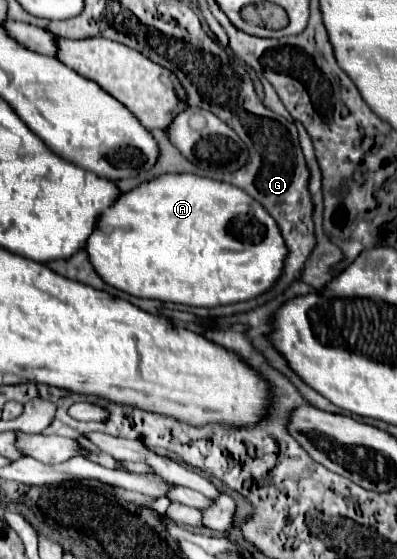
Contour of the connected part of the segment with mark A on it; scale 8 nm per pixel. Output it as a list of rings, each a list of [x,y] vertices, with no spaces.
[[[192,173],[160,175],[150,183],[122,193],[120,201],[106,209],[86,243],[98,275],[112,287],[134,297],[160,299],[192,307],[216,307],[250,301],[276,285],[284,271],[288,247],[274,217],[242,189],[198,177]]]

